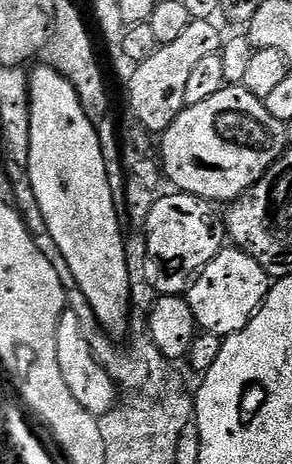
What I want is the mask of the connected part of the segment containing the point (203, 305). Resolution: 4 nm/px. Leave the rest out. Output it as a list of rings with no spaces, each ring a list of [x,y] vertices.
[[[224,247],[205,268],[199,270],[185,296],[196,326],[202,332],[222,339],[241,331],[255,318],[272,284],[272,278],[267,276],[257,259],[250,257],[244,249]]]

